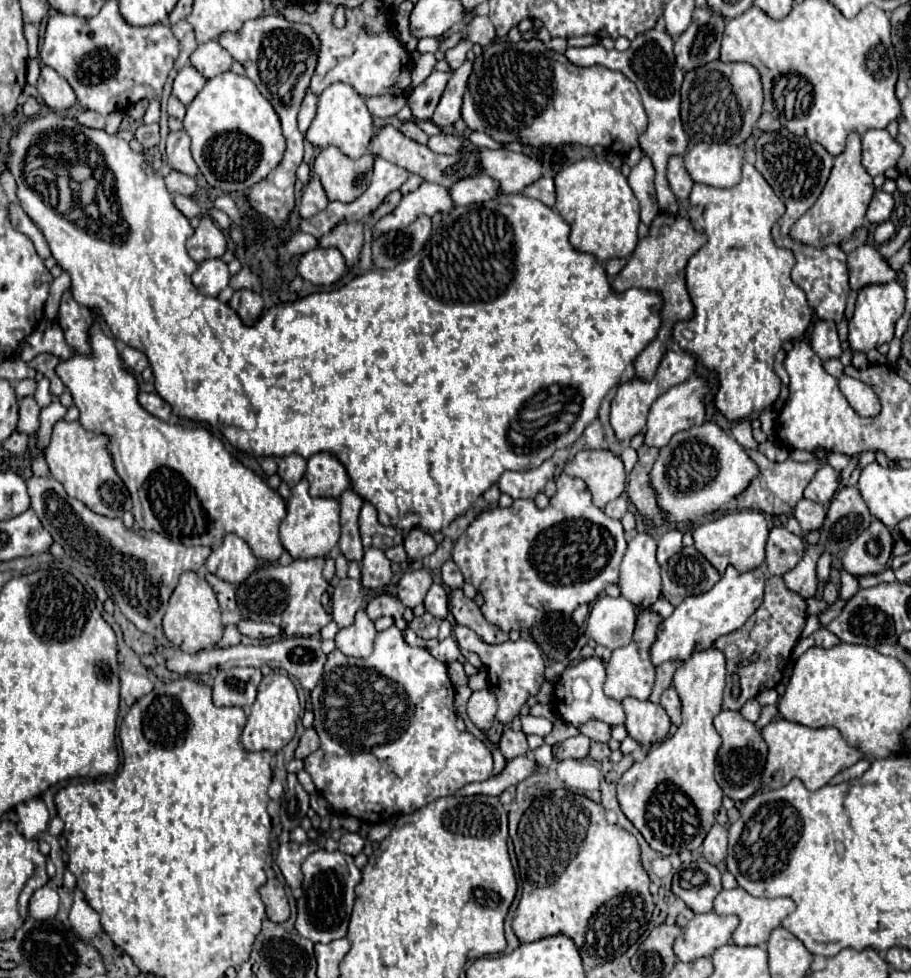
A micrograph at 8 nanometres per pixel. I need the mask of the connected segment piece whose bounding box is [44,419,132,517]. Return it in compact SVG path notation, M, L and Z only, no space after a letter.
M58 421L54 425L52 441L46 449L46 463L50 467L50 475L62 483L66 493L78 501L82 501L88 509L104 517L122 517L132 509L130 493L124 487L122 479L114 471L112 459L106 451L106 441L100 435L86 431L78 421Z

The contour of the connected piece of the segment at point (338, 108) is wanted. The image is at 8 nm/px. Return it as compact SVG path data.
M334 83L318 97L318 111L316 117L306 133L306 139L314 147L338 147L344 155L356 159L362 157L368 151L368 145L374 137L374 121L366 107L366 101L362 95L358 95L350 85L346 83Z

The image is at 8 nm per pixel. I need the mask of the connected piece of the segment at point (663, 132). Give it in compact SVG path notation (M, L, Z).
M648 29L646 33L640 33L630 49L626 51L616 51L616 49L604 49L600 43L598 45L590 45L590 47L568 47L566 49L566 57L570 63L578 65L578 67L592 67L592 65L604 65L608 69L616 69L622 71L640 91L642 95L642 103L648 115L648 127L646 131L638 137L640 147L644 151L646 157L652 159L652 165L656 169L656 199L660 205L662 213L668 215L676 215L678 213L678 203L668 187L666 181L666 165L668 159L674 155L682 155L686 151L688 145L688 137L684 133L682 121L680 121L680 85L684 79L684 71L676 69L674 63L674 55L672 55L672 37L666 31L660 29Z

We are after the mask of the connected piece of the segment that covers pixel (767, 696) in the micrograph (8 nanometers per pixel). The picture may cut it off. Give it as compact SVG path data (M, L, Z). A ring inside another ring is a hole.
M766 689L761 691L756 699L761 706L776 705L778 703L779 695L775 689Z

